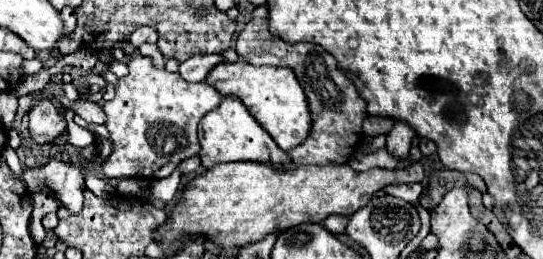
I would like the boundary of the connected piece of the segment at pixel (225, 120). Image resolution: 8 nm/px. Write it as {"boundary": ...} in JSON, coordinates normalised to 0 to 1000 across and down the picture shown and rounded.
{"boundary":[[[411,375],[407,405],[370,459],[366,552],[370,552],[366,606],[378,653],[400,629],[422,629],[422,622],[484,622],[510,645],[536,637],[532,598],[506,560],[499,521],[488,498],[481,498],[481,483],[459,444],[451,405],[433,375]]]}

